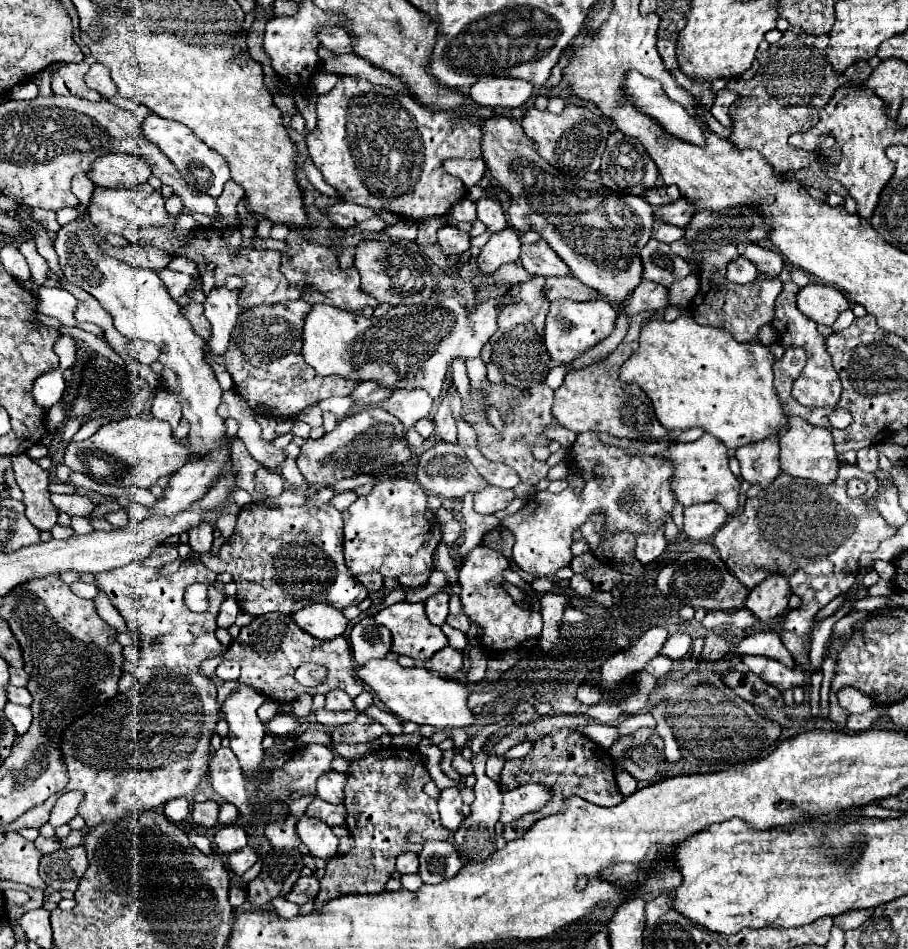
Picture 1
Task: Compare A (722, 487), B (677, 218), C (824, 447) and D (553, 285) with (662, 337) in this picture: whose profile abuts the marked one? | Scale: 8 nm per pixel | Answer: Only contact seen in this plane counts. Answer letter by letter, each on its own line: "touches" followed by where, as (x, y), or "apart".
A: touches (718, 439)
B: apart
C: touches (785, 425)
D: apart

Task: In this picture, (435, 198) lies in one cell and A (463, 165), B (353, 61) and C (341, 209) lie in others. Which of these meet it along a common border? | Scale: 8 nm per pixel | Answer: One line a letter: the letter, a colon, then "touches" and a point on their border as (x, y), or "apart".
A: touches (453, 175)
B: touches (374, 83)
C: touches (362, 205)

